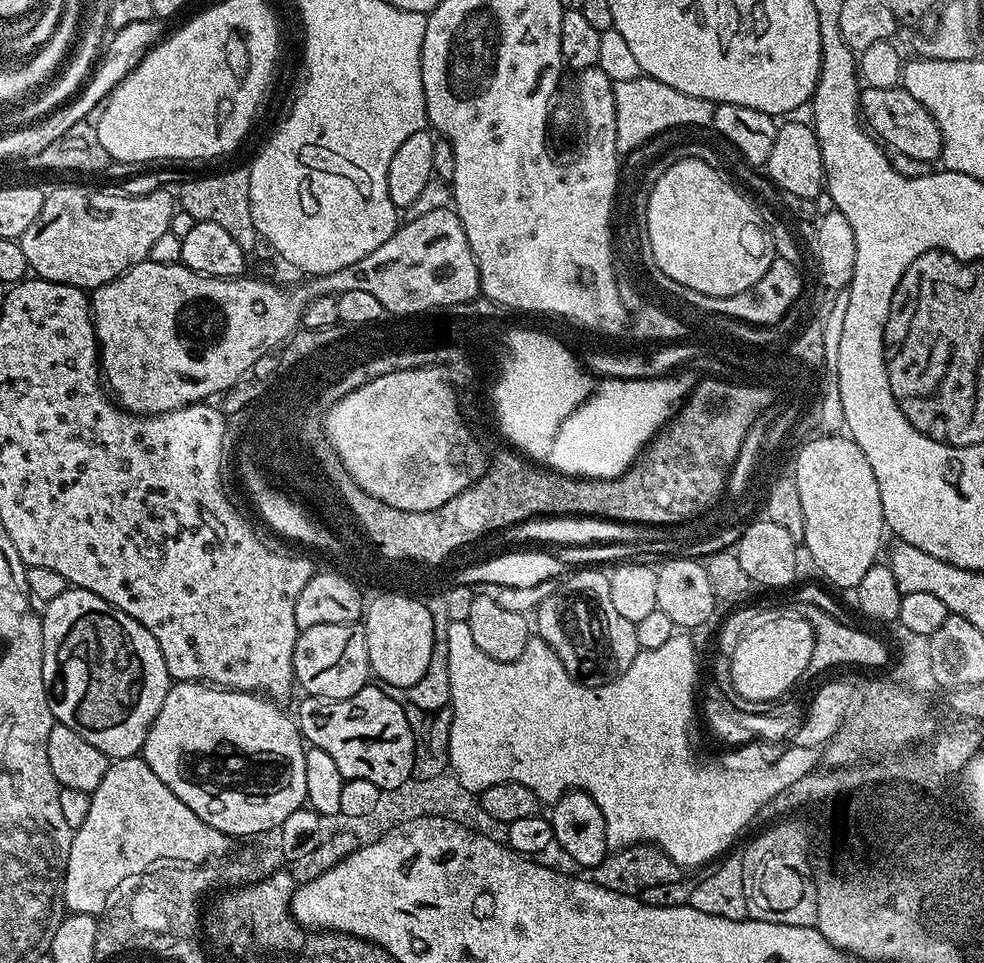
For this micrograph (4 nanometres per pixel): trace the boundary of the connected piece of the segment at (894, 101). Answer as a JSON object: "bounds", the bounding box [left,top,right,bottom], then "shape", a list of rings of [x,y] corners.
{"bounds":[860,86,942,162],"shape":[[[903,86],[886,89],[865,87],[860,94],[860,115],[871,135],[883,141],[896,156],[906,155],[925,162],[940,160],[942,130],[938,130],[938,122],[934,122],[930,110],[926,110],[926,106],[922,106],[922,102],[918,102],[918,98]]]}

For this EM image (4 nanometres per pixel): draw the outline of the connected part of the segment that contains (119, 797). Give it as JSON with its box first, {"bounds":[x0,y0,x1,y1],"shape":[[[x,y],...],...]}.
{"bounds":[62,755,233,917],"shape":[[[143,755],[112,760],[106,774],[102,774],[102,782],[90,793],[89,809],[80,828],[75,829],[68,850],[68,860],[64,864],[62,878],[68,882],[68,898],[62,902],[69,913],[81,912],[87,916],[99,917],[102,912],[100,892],[111,893],[126,878],[138,875],[139,872],[152,865],[155,857],[179,858],[187,860],[204,859],[206,855],[219,855],[232,852],[233,837],[222,834],[222,830],[214,830],[214,826],[206,826],[186,802],[182,802],[150,770]]]}

